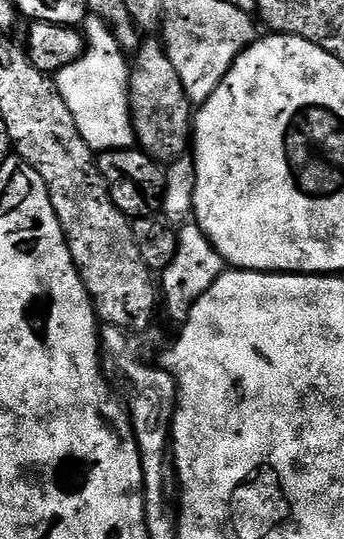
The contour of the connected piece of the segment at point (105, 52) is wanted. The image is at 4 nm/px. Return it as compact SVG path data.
M88 16L82 25L82 33L85 37L84 55L66 65L66 69L56 72L56 88L62 93L62 101L66 101L66 109L74 113L74 125L78 125L82 141L86 141L93 152L127 151L136 143L136 134L128 101L130 67L124 64L126 54L109 26L99 17Z

